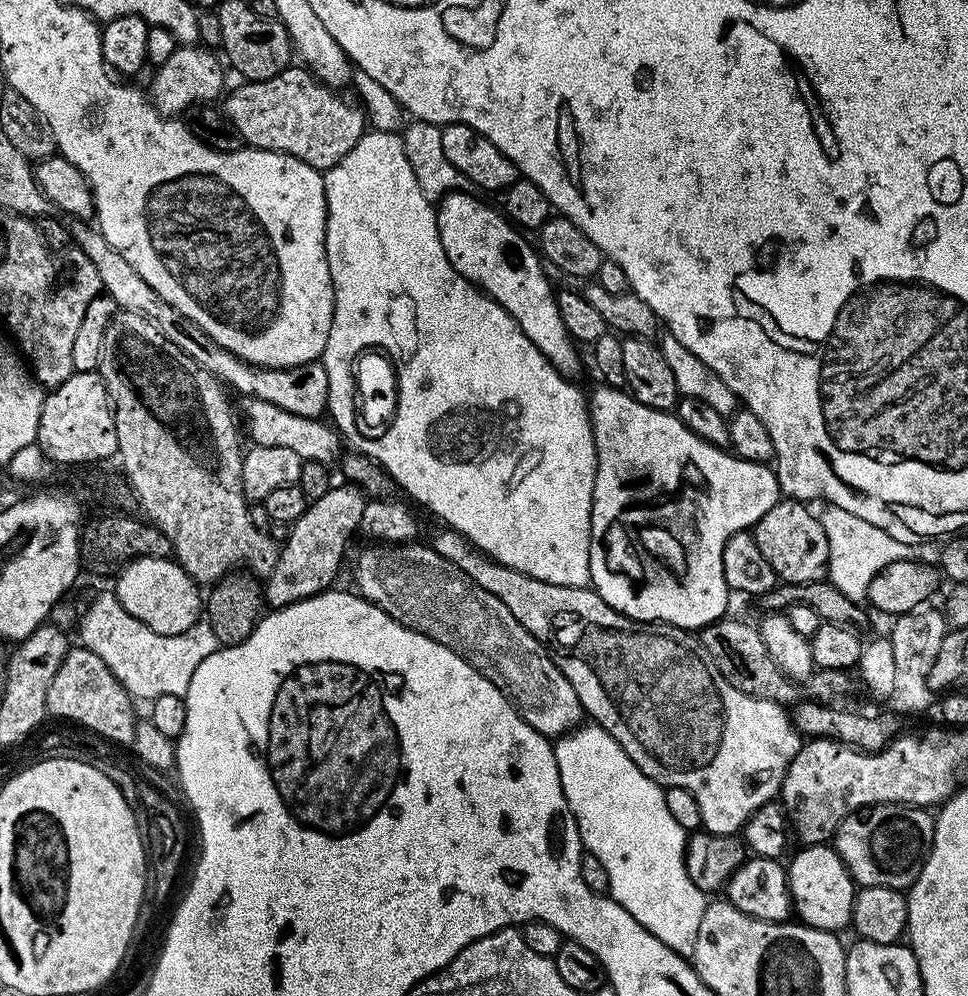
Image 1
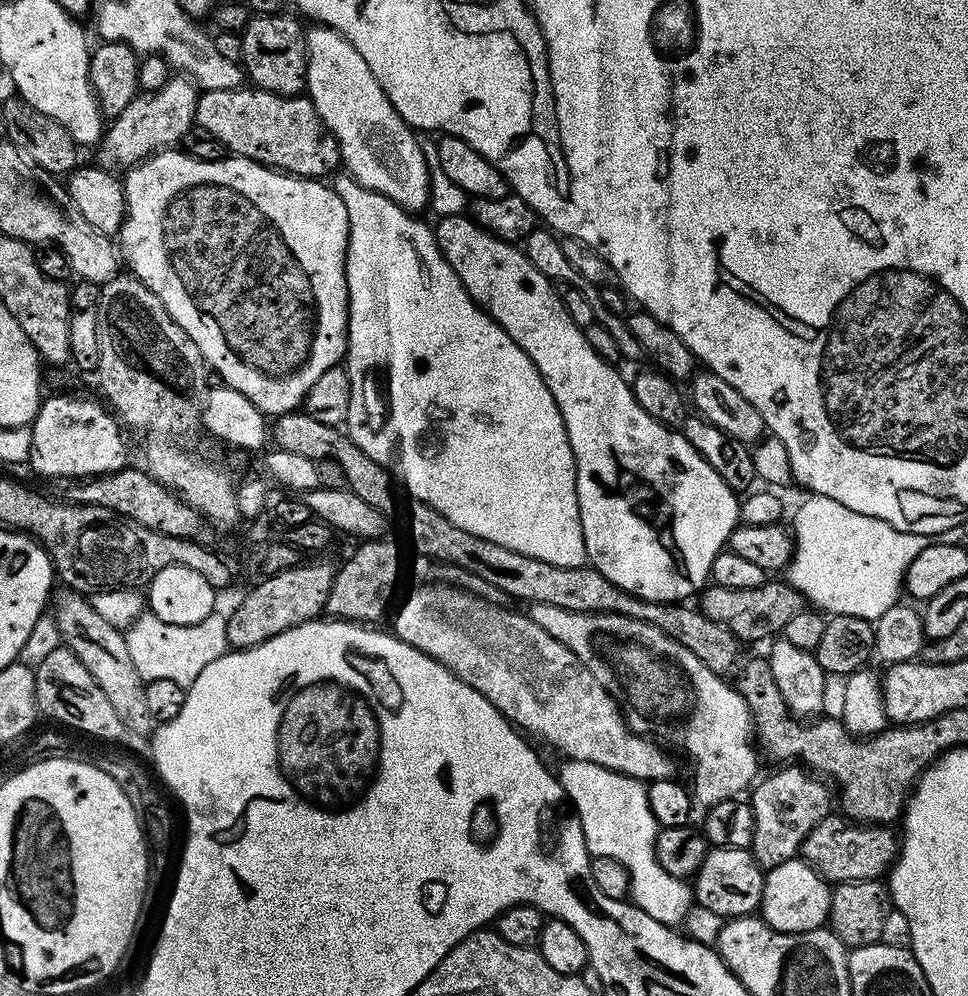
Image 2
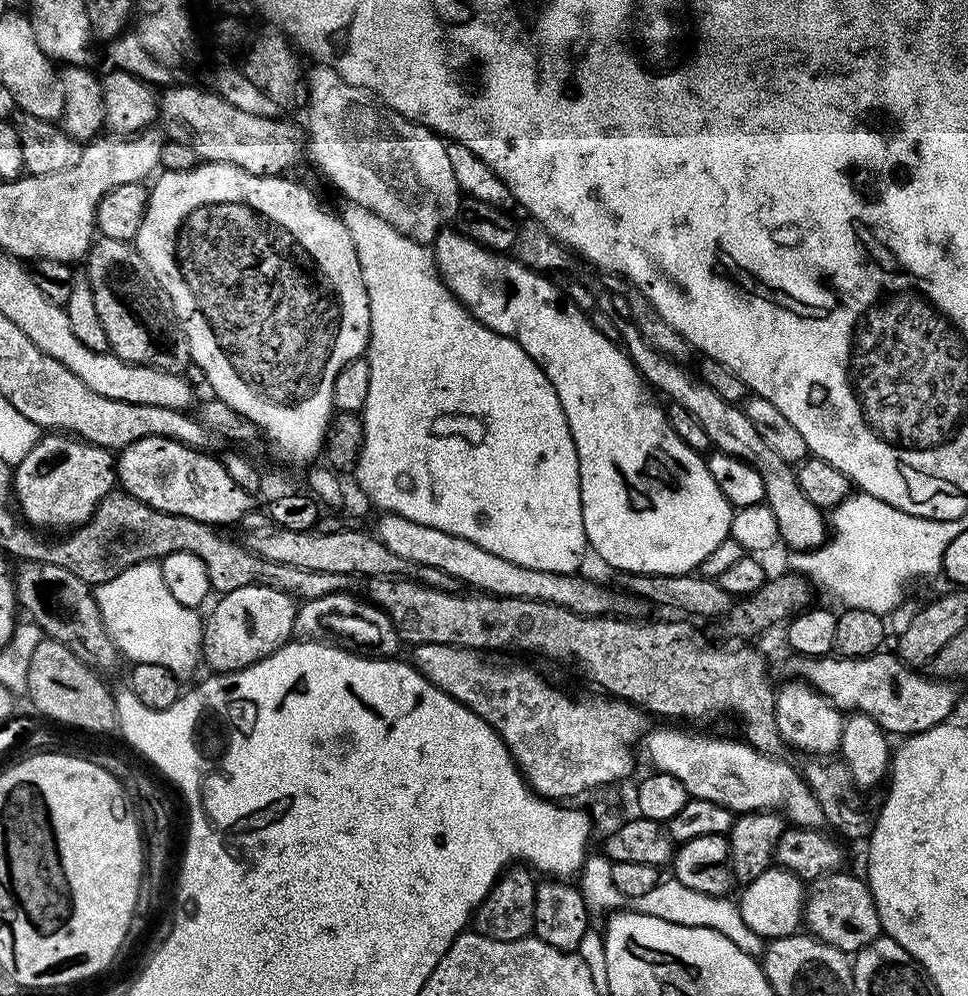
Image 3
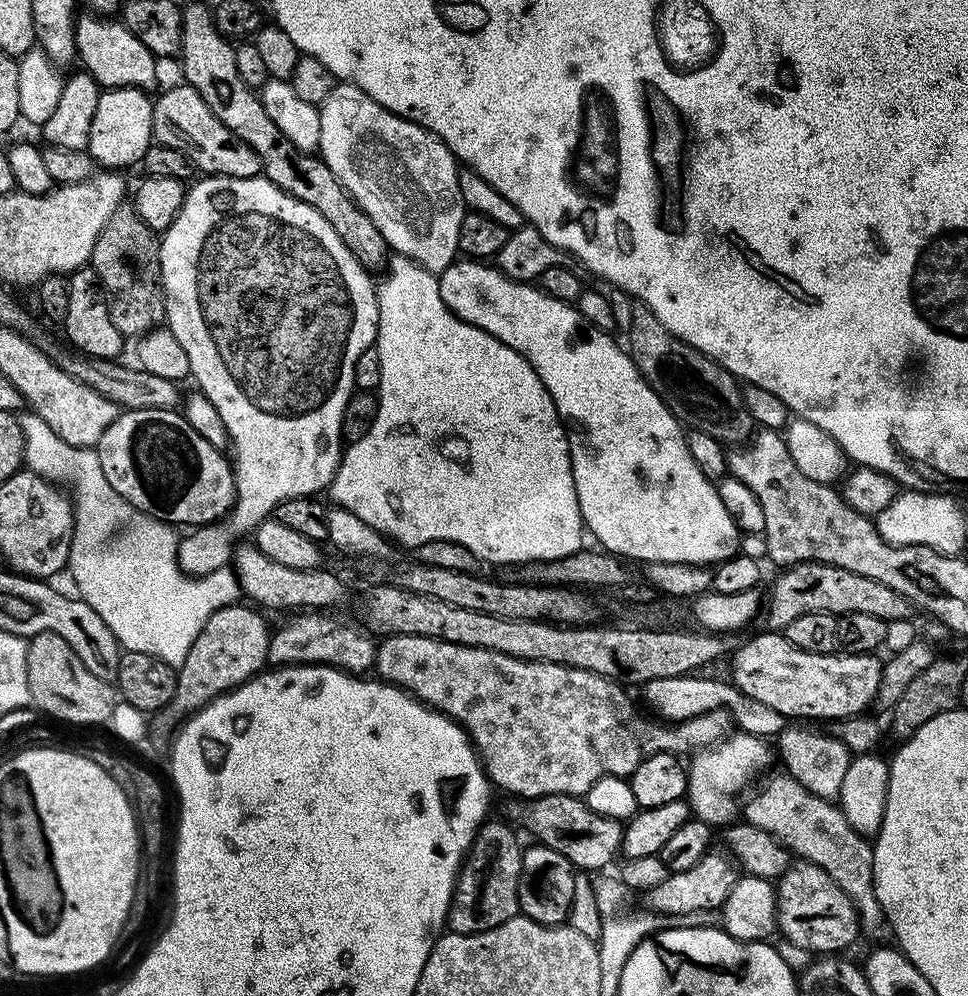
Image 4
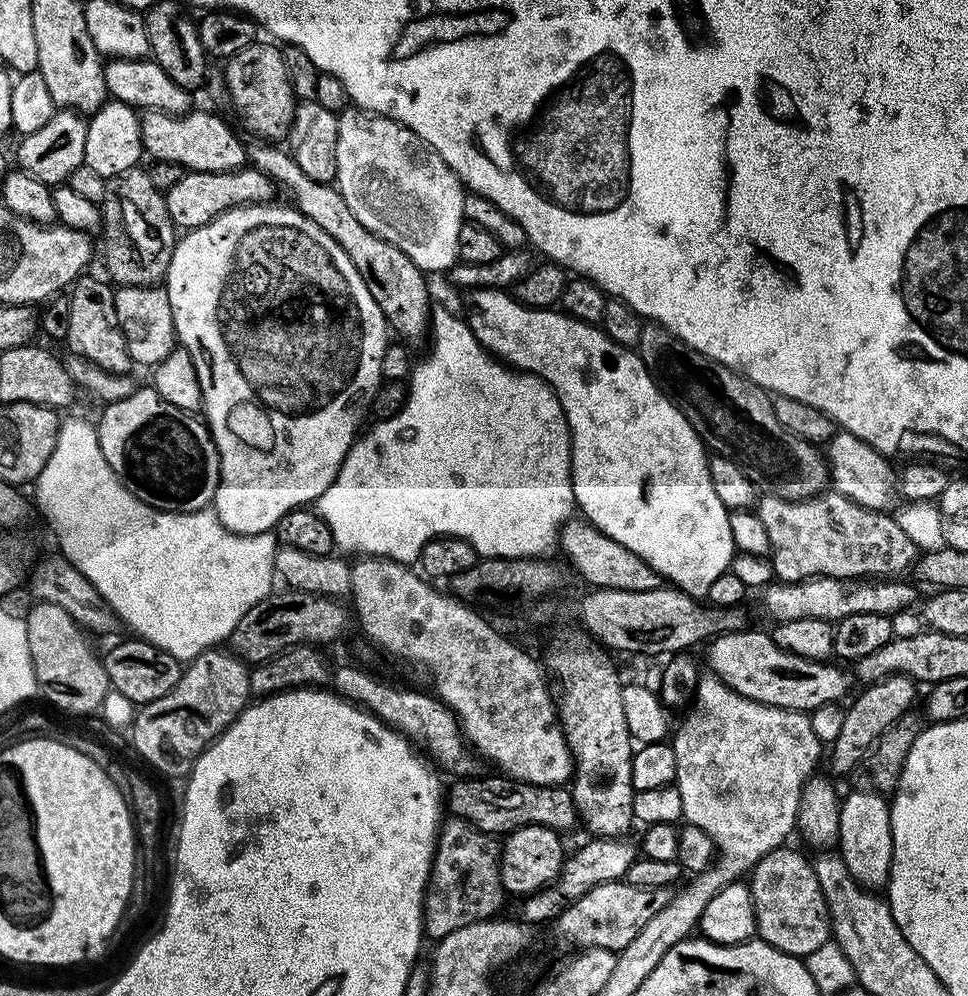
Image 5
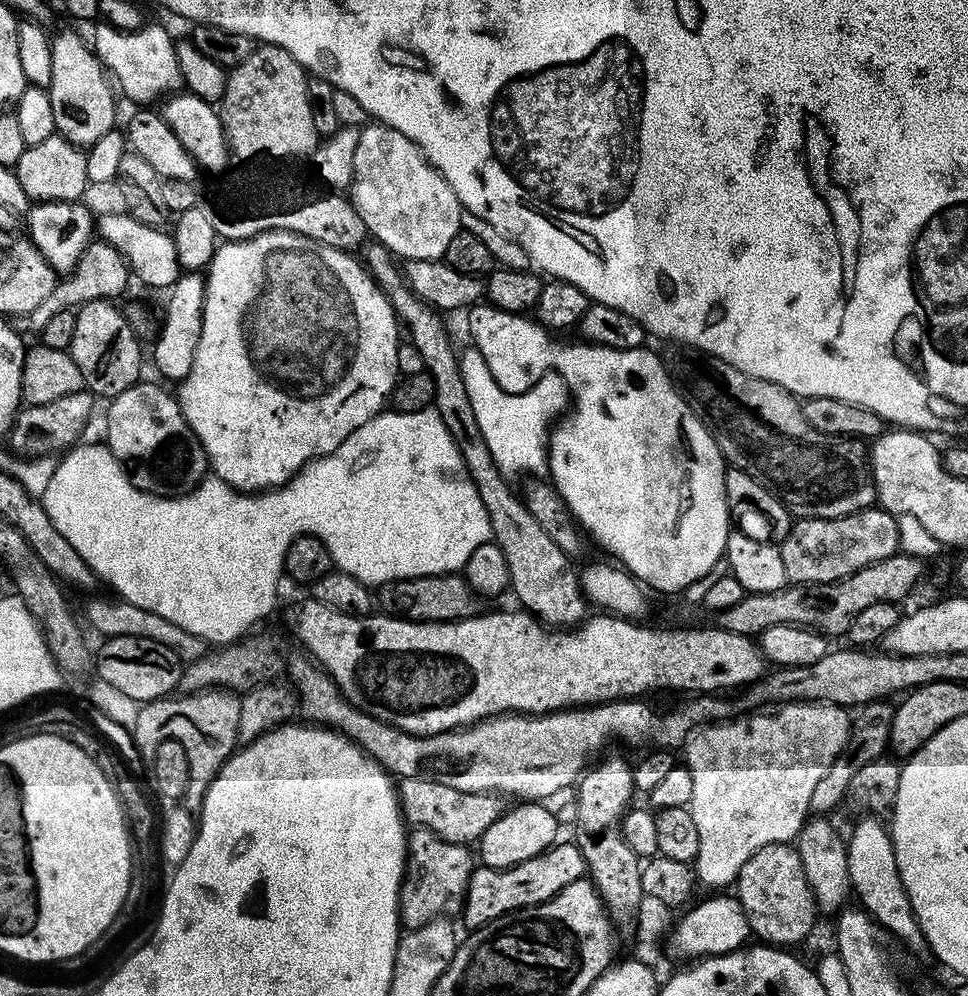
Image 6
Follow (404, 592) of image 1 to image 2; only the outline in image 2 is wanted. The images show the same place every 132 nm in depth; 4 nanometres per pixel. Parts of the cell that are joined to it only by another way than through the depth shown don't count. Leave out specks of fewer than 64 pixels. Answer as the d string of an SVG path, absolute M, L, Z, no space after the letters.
M424 582L416 588L404 601L395 609L396 612L396 628L394 634L402 642L406 642L410 646L414 646L418 650L422 650L430 658L434 658L442 666L446 666L455 674L459 680L466 682L474 690L478 690L478 694L482 694L500 713L516 725L517 729L523 730L525 733L537 732L546 743L552 748L557 748L568 760L581 760L582 762L594 762L603 768L609 768L615 772L626 774L630 778L641 782L651 782L653 780L667 780L673 775L672 760L663 752L665 749L661 747L655 739L641 736L639 732L633 732L628 721L624 719L623 711L613 696L605 690L602 682L598 682L598 678L594 678L594 674L590 674L590 670L580 661L578 654L574 654L574 650L570 650L566 646L562 646L562 642L558 642L558 638L554 638L550 634L546 634L546 630L542 630L542 626L538 626L538 622L532 620L531 615L515 612L514 609L508 608L504 604L491 604L489 600L485 600L483 596L473 596L472 593L464 591L462 588L449 586L447 584L438 584L435 582Z

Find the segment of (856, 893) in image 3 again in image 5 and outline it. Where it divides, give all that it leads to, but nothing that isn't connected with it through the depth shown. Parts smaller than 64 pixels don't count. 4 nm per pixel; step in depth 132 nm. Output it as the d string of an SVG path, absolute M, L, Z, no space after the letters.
M781 846L768 852L751 868L750 887L759 939L786 954L803 958L821 948L832 936L832 919L828 913L828 903L822 894L822 886L818 886L818 878L812 869L812 860L788 847Z

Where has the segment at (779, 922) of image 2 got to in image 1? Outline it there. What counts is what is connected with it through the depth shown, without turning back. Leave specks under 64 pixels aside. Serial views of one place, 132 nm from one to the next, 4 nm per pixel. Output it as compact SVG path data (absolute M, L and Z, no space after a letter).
M810 844L799 849L801 852L793 858L792 861L787 861L786 871L788 873L788 893L792 896L792 906L794 909L794 916L801 924L808 925L809 928L817 928L818 930L826 930L827 932L834 932L837 934L843 933L843 928L846 929L852 923L852 911L854 910L854 898L858 891L858 885L855 880L852 879L851 874L846 870L846 866L842 862L840 855L837 854L835 847L828 844Z

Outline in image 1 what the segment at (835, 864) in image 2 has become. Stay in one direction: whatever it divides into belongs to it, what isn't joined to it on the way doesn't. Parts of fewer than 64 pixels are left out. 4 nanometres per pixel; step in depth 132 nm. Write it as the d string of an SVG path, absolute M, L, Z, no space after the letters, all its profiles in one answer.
M874 804L870 808L851 812L837 826L834 847L860 888L886 886L907 890L920 876L924 858L932 846L935 829L936 821L927 807Z

